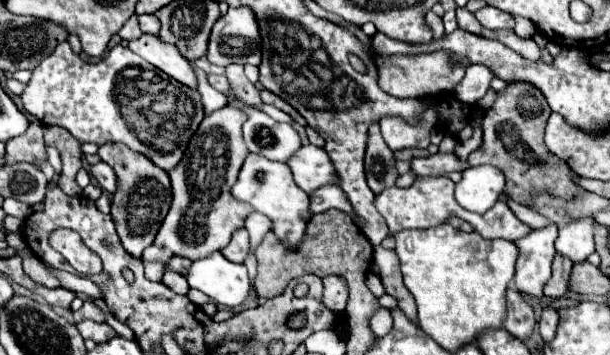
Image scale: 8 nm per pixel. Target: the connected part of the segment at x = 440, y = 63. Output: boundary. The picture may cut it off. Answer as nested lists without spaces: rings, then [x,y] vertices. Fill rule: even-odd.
[[[348,27],[364,45],[370,47],[370,51],[376,57],[376,65],[380,71],[380,87],[394,95],[394,97],[434,97],[442,93],[450,93],[456,83],[464,77],[466,67],[460,67],[460,63],[452,63],[452,55],[448,51],[434,51],[434,53],[424,53],[424,55],[380,55],[372,47],[372,39],[364,35],[360,29]]]

